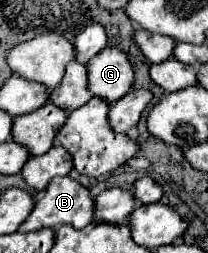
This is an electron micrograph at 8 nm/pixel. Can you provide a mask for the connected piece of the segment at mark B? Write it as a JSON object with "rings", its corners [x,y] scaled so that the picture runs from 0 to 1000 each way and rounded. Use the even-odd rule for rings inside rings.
{"rings":[[[255,700],[216,739],[216,755],[188,771],[159,834],[111,874],[91,913],[139,921],[207,897],[264,897],[264,889],[341,889],[361,905],[399,905],[438,874],[447,874],[447,771],[428,763],[428,747],[351,715],[341,700]]]}

